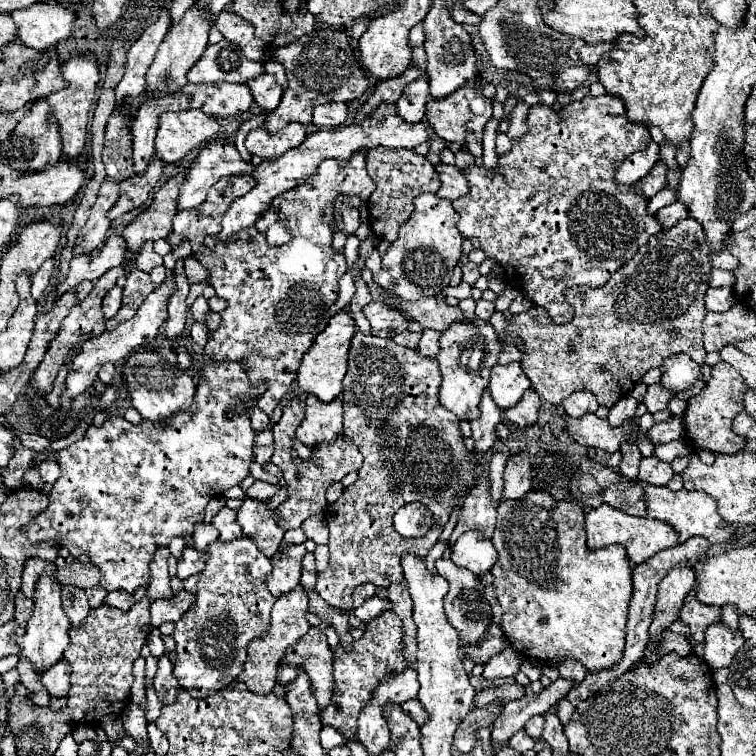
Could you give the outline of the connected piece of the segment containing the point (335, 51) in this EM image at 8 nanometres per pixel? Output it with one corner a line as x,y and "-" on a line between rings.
323,27
317,33
303,35
299,43
291,43
273,53
273,61
285,65
289,87
283,93
283,99
275,111
271,111
263,123
263,129
269,133
277,133
287,123
311,123
311,111
317,103
331,101
355,101
367,89
367,77
357,63
357,57
351,49
349,37
341,29

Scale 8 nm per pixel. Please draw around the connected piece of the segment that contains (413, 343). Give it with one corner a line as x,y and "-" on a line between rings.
403,331
399,335
393,337
393,341
397,345
403,345
403,347
409,347
409,349
417,349
417,343
419,343
419,337
421,333
411,333
411,331

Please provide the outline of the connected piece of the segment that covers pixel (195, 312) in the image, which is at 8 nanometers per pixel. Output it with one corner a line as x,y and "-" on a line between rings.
197,297
195,303
191,305
191,315
195,319
195,323
205,323
205,317
211,313
209,305
207,305
207,299
205,297

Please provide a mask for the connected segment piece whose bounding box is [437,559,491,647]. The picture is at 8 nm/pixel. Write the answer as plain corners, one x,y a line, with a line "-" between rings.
439,559
437,571
449,583
449,593
445,595
445,613
449,623
457,629
461,647
471,645
471,641
481,641
483,633
487,633
487,621
491,621
491,605
485,599
485,585
471,571
457,567
451,559

